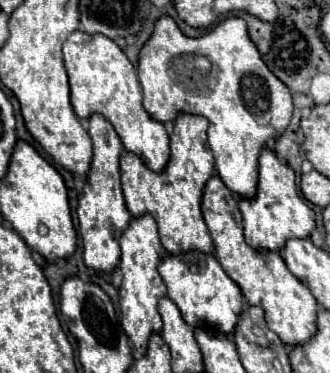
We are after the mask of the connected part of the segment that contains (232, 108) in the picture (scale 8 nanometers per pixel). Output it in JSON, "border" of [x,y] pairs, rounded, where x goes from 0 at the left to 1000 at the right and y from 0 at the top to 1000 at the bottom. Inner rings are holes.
{"border":[[[491,43],[467,70],[461,102],[436,118],[424,139],[418,209],[436,241],[436,290],[461,311],[461,322],[503,332],[527,327],[545,306],[594,306],[618,311],[636,327],[630,386],[648,408],[667,483],[727,531],[770,531],[782,499],[782,418],[806,397],[818,370],[836,375],[867,349],[885,316],[885,268],[879,241],[806,182],[800,161],[770,129],[770,113],[745,97],[745,59],[733,48],[691,48],[667,59],[642,86],[606,102],[570,102],[545,86],[515,43]],[[588,150],[612,150],[636,166],[642,225],[564,225],[576,214],[600,214],[606,204],[606,193],[588,182]]]}

